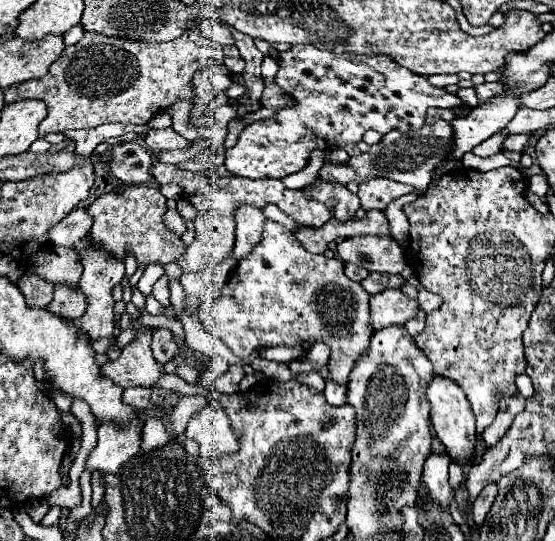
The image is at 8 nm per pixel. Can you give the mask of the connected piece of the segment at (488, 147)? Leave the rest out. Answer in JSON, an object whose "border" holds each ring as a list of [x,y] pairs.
{"border":[[[501,129],[501,131],[495,133],[489,141],[483,141],[481,145],[477,145],[477,149],[473,149],[473,153],[479,155],[479,157],[489,157],[489,155],[499,153],[507,135],[509,135],[509,133],[505,133],[505,129]]]}

